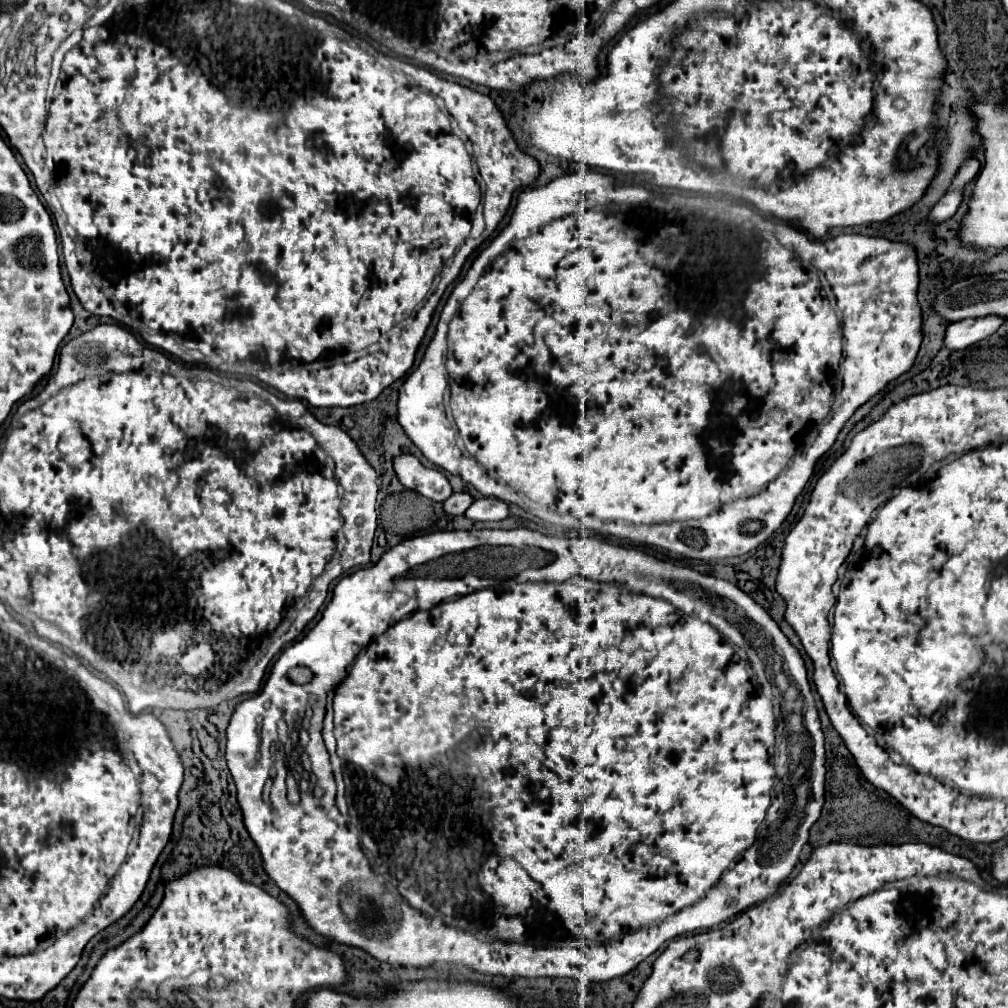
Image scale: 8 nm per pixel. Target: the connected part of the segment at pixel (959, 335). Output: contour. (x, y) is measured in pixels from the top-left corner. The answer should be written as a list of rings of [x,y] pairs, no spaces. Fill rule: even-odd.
[[[986,316],[986,318],[968,318],[954,324],[948,324],[944,332],[944,346],[948,350],[964,350],[972,346],[978,340],[988,338],[998,330],[998,326],[1004,322],[1000,316]]]

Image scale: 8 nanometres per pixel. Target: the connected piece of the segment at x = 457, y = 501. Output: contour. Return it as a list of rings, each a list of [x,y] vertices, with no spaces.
[[[454,492],[454,494],[444,502],[444,510],[446,510],[448,514],[458,516],[458,514],[464,514],[464,512],[472,506],[472,502],[474,502],[474,498],[472,498],[468,492]]]

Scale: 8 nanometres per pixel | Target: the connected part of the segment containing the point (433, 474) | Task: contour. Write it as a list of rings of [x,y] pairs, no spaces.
[[[400,456],[394,458],[394,470],[398,480],[416,492],[420,492],[426,498],[432,498],[436,502],[444,502],[454,490],[446,476],[440,470],[426,468],[420,464],[416,456]]]

